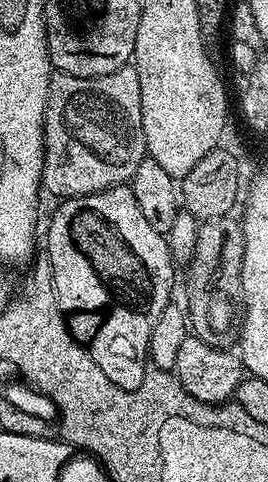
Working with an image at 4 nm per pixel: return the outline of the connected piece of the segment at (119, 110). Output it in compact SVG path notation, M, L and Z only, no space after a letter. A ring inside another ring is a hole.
M133 66L112 74L80 78L55 71L50 78L48 106L44 118L43 189L57 198L87 196L109 188L129 185L136 174L136 166L147 159L146 139L140 106L140 78Z

